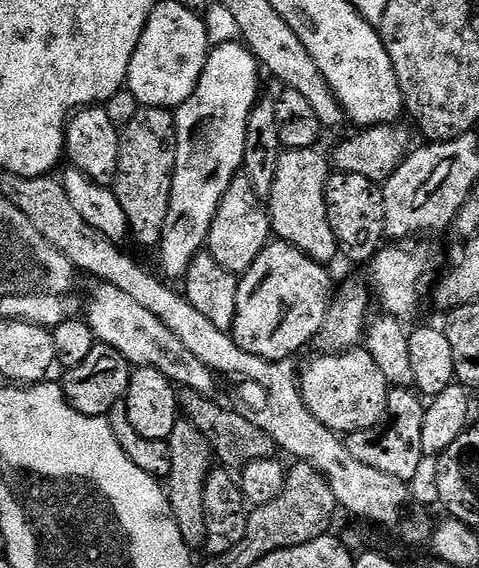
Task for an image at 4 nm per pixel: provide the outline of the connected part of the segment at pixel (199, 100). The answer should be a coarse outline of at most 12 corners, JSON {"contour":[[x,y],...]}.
{"contour":[[242,41],[207,55],[174,111],[158,269],[182,279],[243,169],[261,97]]}

